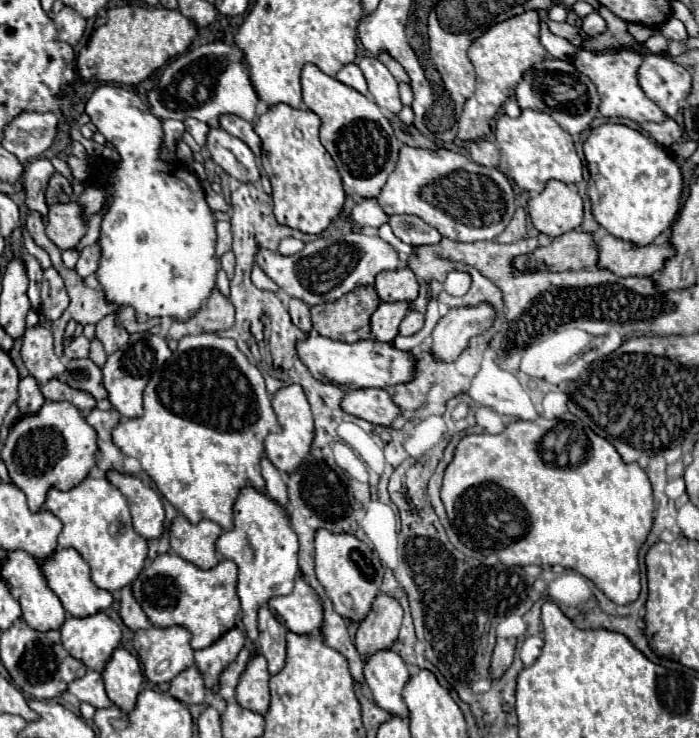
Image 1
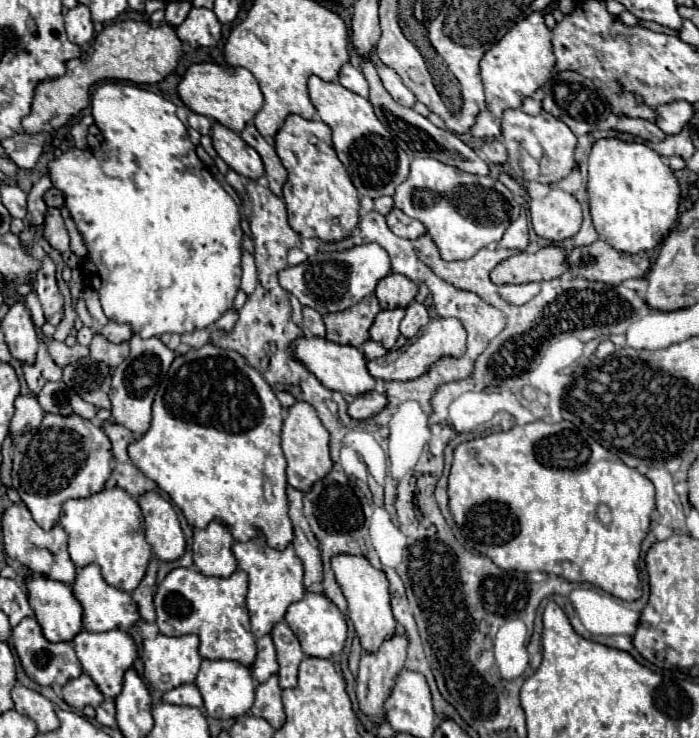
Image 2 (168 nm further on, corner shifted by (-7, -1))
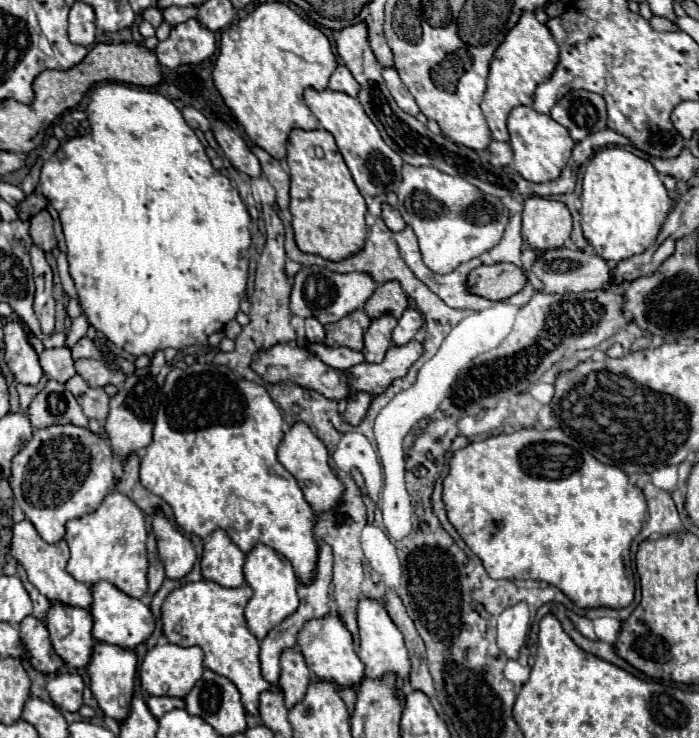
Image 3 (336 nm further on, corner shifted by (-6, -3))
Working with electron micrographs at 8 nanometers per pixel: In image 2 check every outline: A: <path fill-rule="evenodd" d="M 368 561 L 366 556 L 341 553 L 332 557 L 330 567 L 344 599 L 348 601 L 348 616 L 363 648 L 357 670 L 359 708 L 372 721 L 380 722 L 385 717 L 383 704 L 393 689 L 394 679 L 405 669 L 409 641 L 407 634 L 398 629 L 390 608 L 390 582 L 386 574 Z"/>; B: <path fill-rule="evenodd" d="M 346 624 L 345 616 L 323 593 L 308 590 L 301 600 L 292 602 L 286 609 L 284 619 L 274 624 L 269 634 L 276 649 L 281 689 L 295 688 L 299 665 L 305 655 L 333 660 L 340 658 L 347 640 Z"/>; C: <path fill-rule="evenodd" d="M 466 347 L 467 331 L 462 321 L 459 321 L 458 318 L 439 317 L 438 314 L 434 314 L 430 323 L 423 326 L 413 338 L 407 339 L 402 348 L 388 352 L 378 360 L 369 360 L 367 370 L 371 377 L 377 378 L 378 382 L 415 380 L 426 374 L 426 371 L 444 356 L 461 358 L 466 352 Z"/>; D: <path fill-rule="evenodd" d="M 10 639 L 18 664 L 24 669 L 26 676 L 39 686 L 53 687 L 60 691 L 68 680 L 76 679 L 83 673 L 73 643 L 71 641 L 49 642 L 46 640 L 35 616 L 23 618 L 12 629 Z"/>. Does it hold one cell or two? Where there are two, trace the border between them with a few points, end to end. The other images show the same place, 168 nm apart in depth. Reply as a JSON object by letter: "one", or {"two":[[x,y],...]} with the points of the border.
{"A":{"two":[[397,628],[375,651],[363,651]]},"B":{"two":[[283,619],[297,638],[304,655]]},"C":"one","D":"one"}

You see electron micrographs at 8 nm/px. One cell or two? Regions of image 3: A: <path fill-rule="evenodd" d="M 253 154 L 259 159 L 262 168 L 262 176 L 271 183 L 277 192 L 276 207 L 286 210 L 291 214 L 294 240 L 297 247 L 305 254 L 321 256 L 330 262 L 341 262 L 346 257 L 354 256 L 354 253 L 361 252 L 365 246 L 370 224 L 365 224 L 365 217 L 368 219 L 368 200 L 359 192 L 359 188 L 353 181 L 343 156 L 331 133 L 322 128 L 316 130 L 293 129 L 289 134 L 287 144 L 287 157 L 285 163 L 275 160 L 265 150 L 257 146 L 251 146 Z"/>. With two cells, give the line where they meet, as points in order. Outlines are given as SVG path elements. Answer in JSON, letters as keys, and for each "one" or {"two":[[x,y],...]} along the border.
{"A":{"two":[[284,163],[289,174],[288,209]]}}

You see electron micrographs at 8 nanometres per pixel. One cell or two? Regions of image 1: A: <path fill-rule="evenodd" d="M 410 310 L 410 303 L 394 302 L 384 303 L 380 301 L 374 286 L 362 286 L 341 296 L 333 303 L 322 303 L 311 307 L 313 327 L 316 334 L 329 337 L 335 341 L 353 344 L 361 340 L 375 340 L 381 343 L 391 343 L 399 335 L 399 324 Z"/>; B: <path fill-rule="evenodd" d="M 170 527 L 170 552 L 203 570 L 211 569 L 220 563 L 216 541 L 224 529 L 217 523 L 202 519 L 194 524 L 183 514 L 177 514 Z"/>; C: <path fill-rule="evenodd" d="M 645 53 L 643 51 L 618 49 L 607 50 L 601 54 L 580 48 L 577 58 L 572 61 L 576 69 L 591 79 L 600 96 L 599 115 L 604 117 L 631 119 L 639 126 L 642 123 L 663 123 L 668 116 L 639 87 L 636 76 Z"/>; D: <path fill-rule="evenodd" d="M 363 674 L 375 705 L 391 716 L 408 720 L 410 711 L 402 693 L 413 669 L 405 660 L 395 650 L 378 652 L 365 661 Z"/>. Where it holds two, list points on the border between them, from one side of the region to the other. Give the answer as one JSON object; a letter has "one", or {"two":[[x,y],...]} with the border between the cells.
{"A":{"two":[[382,302],[370,317],[369,327],[372,338]]},"B":"one","C":"one","D":"one"}

